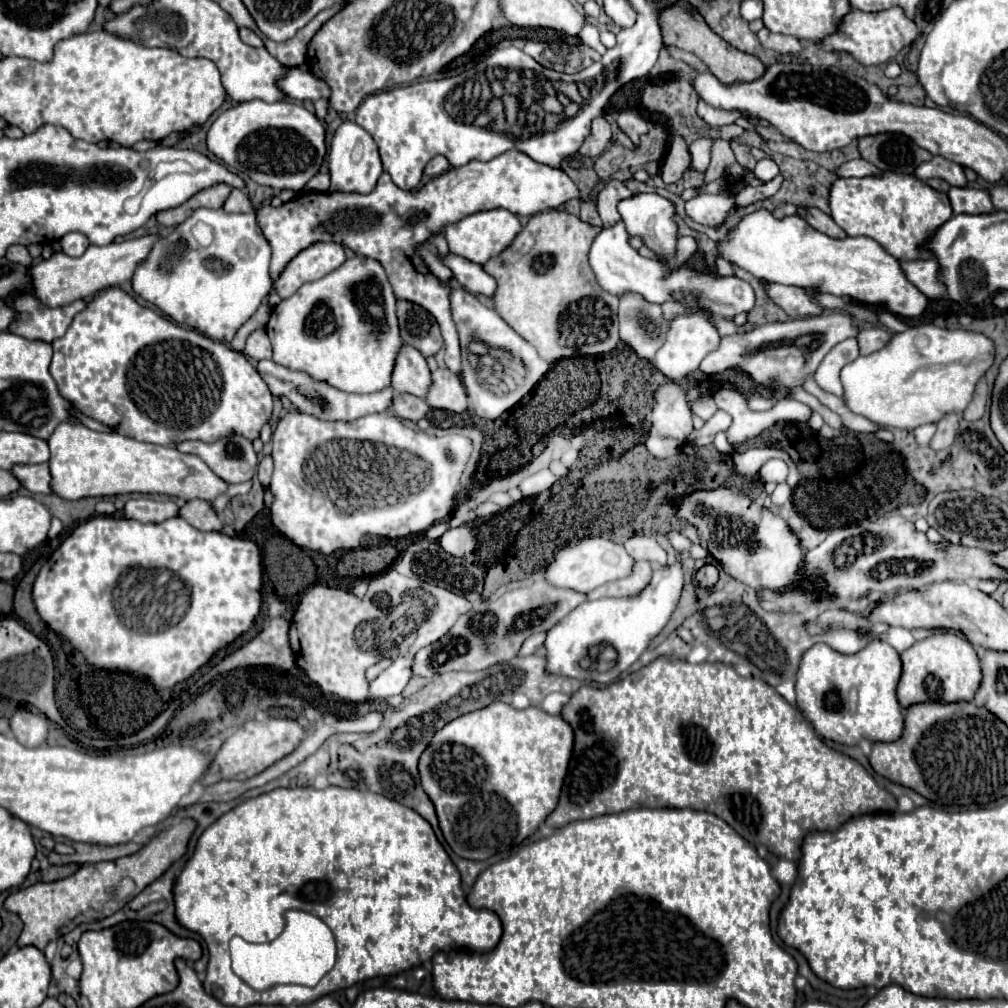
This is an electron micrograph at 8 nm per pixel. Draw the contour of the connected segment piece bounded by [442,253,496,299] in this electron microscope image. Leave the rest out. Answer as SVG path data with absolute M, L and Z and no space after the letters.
M452 253L442 257L442 261L444 261L444 265L448 265L454 271L454 277L466 291L492 299L492 293L496 291L496 279L490 273L484 273L482 265L476 265L468 259L452 255Z

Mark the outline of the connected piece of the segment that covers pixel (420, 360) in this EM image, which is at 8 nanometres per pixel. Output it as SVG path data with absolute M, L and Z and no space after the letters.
M410 345L402 347L392 373L392 387L396 393L408 393L420 399L428 397L428 389L432 387L432 371L418 349L412 349Z

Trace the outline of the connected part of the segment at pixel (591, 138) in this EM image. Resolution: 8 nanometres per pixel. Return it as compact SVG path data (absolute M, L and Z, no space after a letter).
M600 116L592 121L592 129L590 135L584 139L582 147L580 147L580 155L582 157L598 157L611 140L611 129L606 120Z

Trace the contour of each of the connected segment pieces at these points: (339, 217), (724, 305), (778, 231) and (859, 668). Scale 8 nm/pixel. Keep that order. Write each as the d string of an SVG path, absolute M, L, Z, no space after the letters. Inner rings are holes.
M512 149L512 151L502 153L500 157L496 157L492 161L486 161L486 163L470 161L468 165L452 167L452 169L448 169L448 173L442 173L440 177L428 181L426 185L422 185L420 189L414 189L414 191L406 191L406 189L400 189L398 185L394 185L394 181L388 177L388 173L382 173L380 181L376 183L376 189L372 193L366 193L366 195L362 195L362 193L316 193L316 191L308 191L306 197L302 195L302 199L300 199L296 195L294 199L290 199L288 203L282 203L276 209L270 207L270 205L258 207L256 209L256 221L258 221L266 241L270 243L270 249L272 249L272 263L270 263L272 281L276 281L276 277L280 277L280 273L286 269L286 265L288 265L288 261L292 261L292 257L296 257L300 251L304 251L310 245L320 243L320 241L334 241L338 245L344 245L344 247L352 249L356 255L372 257L372 259L380 261L382 267L386 269L386 275L388 275L388 281L394 289L394 295L398 299L412 301L412 303L424 307L426 311L430 311L436 317L436 321L440 325L440 331L442 331L442 337L444 337L444 345L446 345L446 357L444 357L446 367L452 373L460 373L460 341L458 341L458 331L456 331L456 323L452 319L452 307L450 307L452 287L442 283L428 269L424 259L416 253L416 245L420 245L420 243L428 241L430 237L442 233L444 225L456 223L456 221L460 221L460 219L464 219L472 213L480 213L480 211L488 211L488 209L508 209L516 215L536 215L536 213L542 213L542 211L548 211L548 209L556 209L558 205L562 205L568 199L582 201L578 187L572 183L572 179L562 169L536 163L528 155ZM388 213L398 215L398 221L400 221L400 225L396 225L398 229L396 227L394 229L388 229L388 227L380 229L378 227Z
M616 223L614 227L600 231L590 249L590 265L596 273L600 287L614 295L634 291L644 295L650 303L666 303L672 301L676 293L680 293L682 297L684 293L696 293L696 297L700 297L700 305L708 305L708 309L712 309L712 313L718 317L750 313L756 303L752 287L738 277L722 277L708 271L696 271L690 267L680 267L676 269L676 273L664 273L664 265L660 265L660 261L646 259L636 249L632 249L624 223Z
M756 211L740 221L738 229L720 245L720 251L724 259L750 271L758 279L796 287L816 287L822 293L850 297L864 305L884 305L890 313L900 317L918 317L928 305L928 297L900 273L900 261L884 253L882 245L876 245L870 237L830 239L812 229L798 215L776 219L768 211Z
M874 639L856 655L840 655L824 643L810 647L796 673L796 707L814 725L814 729L830 741L856 745L862 739L870 743L898 741L904 731L904 713L896 697L902 661L892 645ZM858 689L858 701L842 705L842 693L850 695Z

